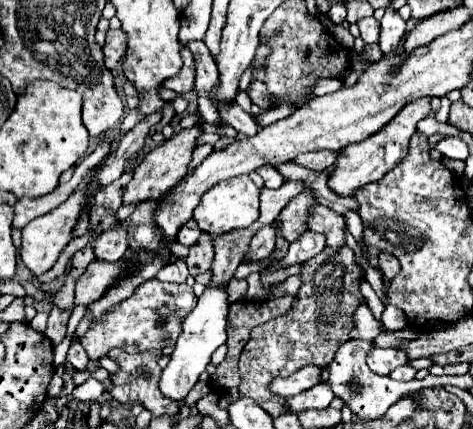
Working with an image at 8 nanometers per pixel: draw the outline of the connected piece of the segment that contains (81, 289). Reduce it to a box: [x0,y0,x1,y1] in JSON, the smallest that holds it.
[76,259,136,305]

